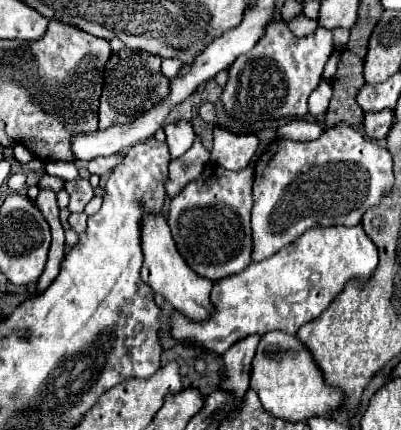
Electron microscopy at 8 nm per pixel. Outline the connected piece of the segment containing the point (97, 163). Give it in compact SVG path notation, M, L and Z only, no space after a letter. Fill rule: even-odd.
M115 154L111 158L97 158L97 160L91 160L89 162L89 172L91 174L105 174L105 172L111 172L117 164L121 164L125 160L125 154Z

